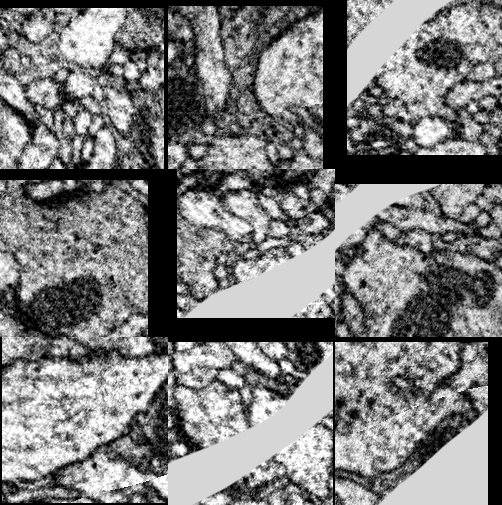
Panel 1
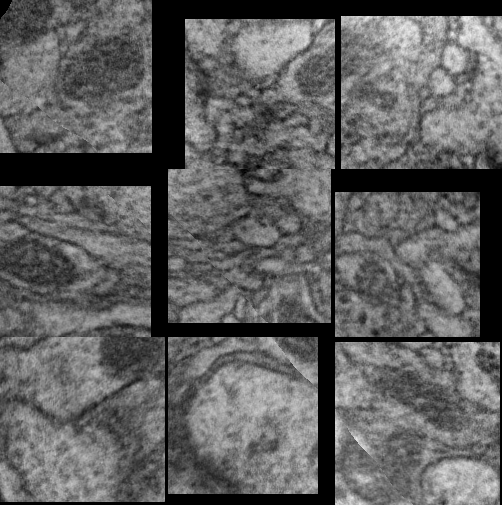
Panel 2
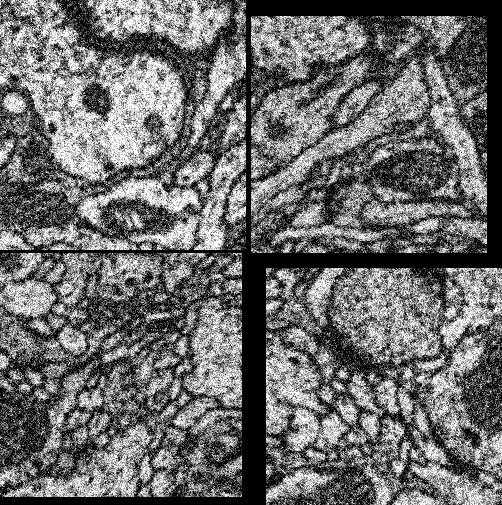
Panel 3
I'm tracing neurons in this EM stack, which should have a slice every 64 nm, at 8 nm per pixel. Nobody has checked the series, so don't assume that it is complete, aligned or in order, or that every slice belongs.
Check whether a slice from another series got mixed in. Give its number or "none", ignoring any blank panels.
none

